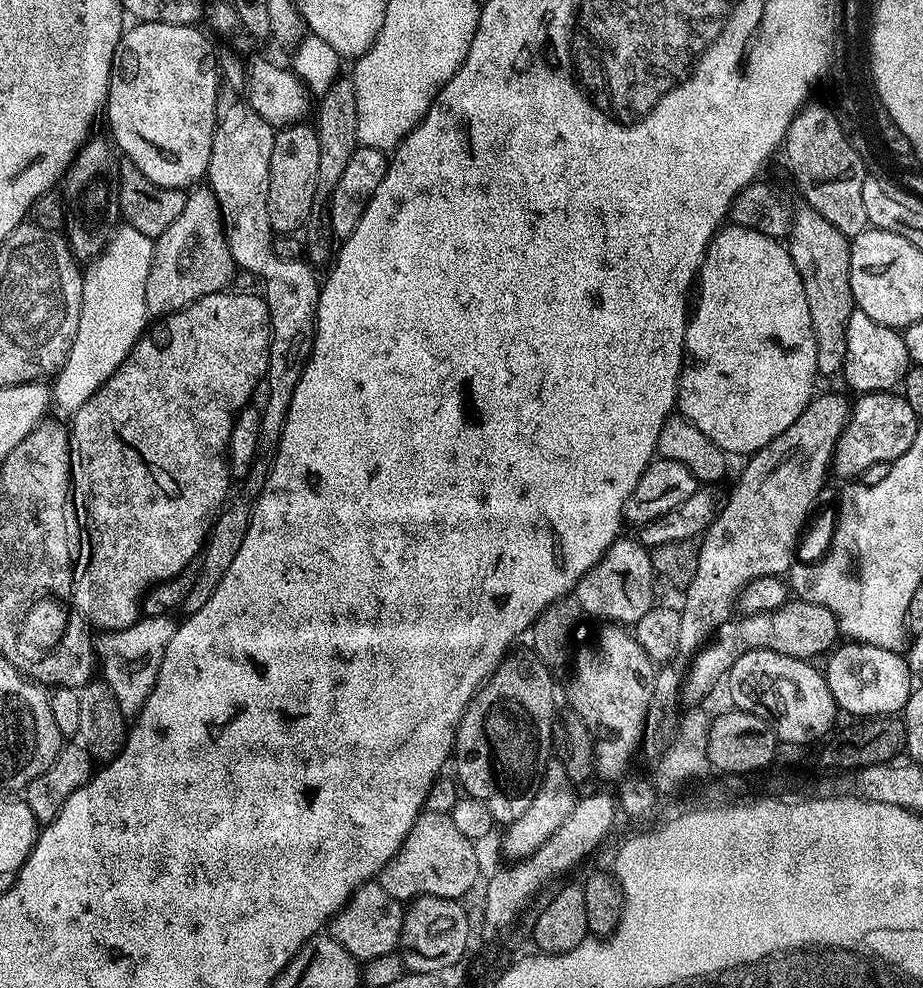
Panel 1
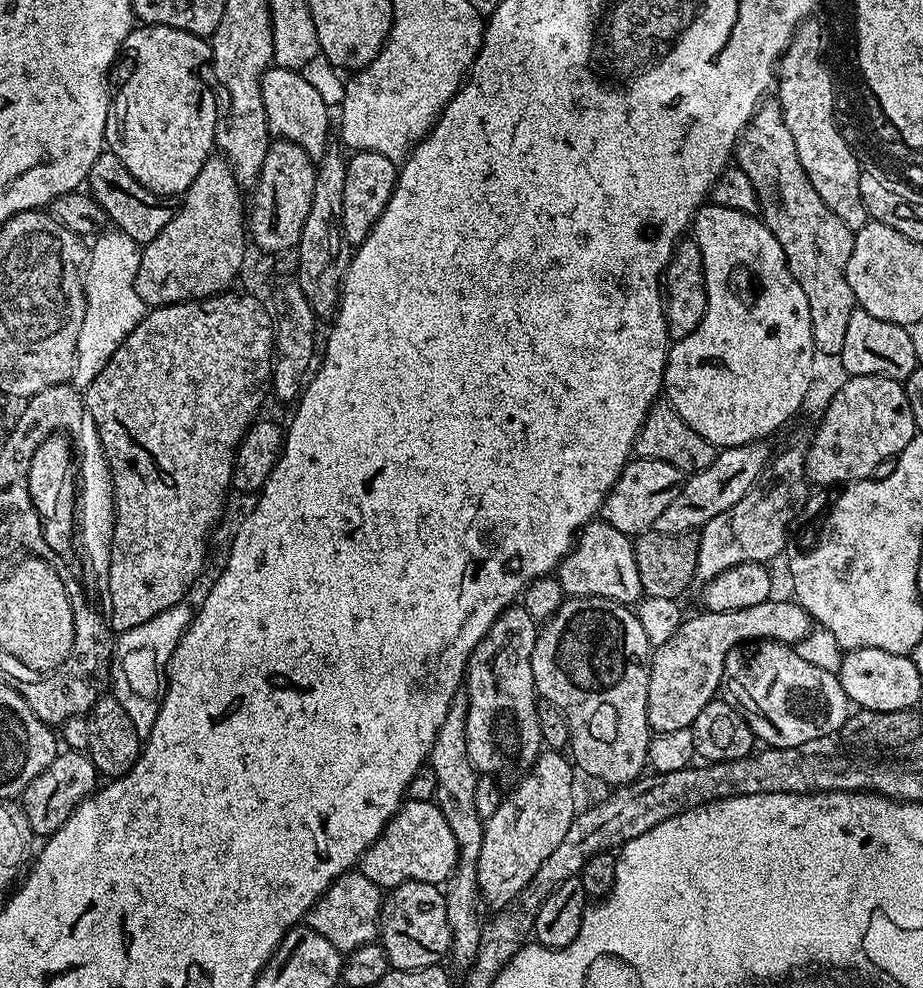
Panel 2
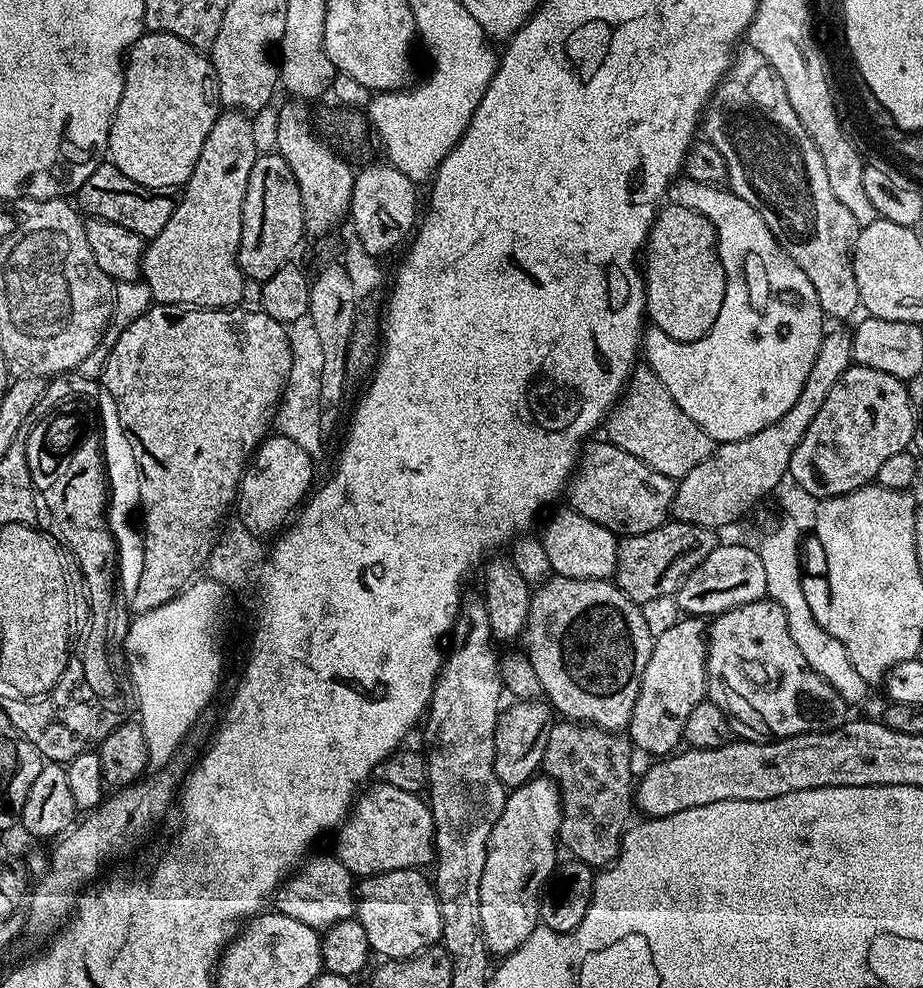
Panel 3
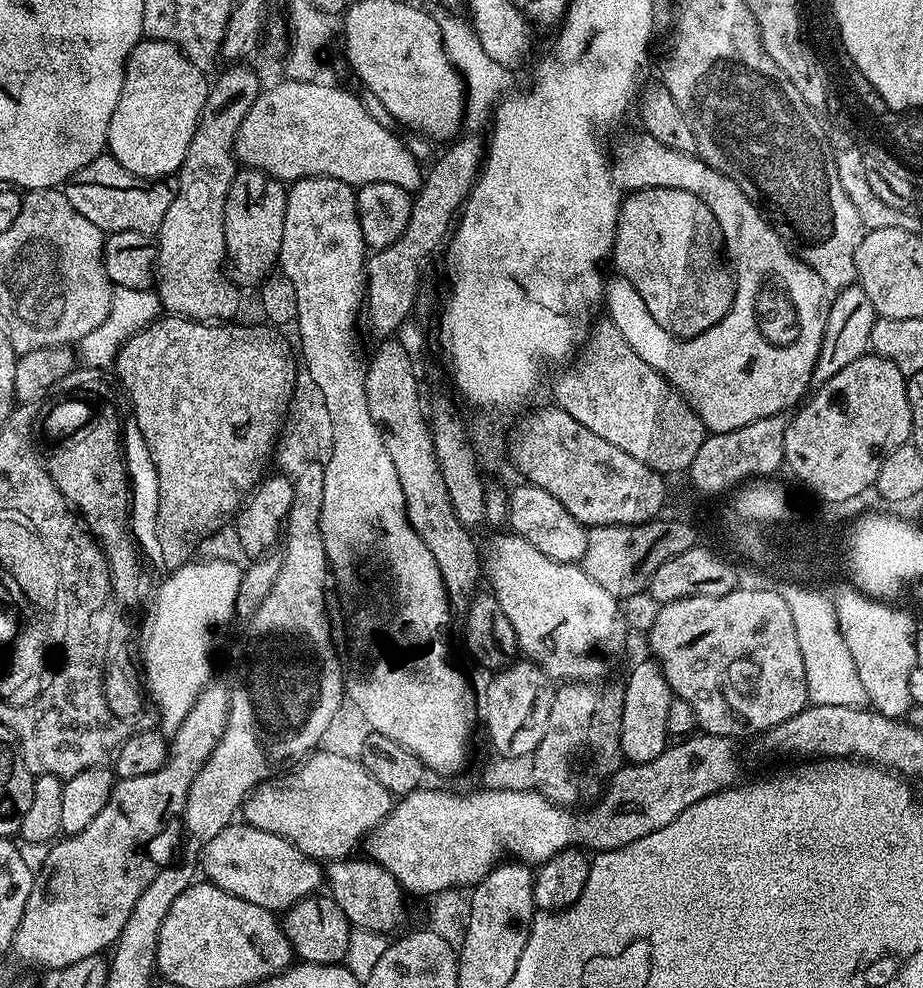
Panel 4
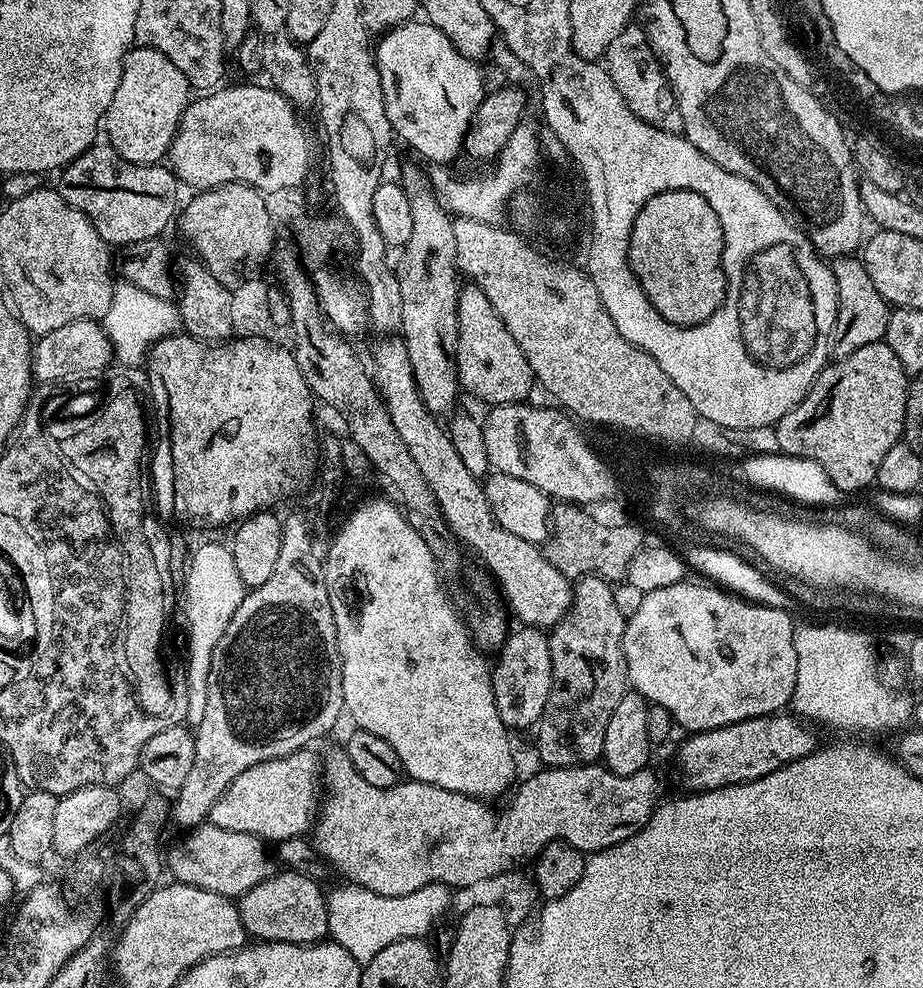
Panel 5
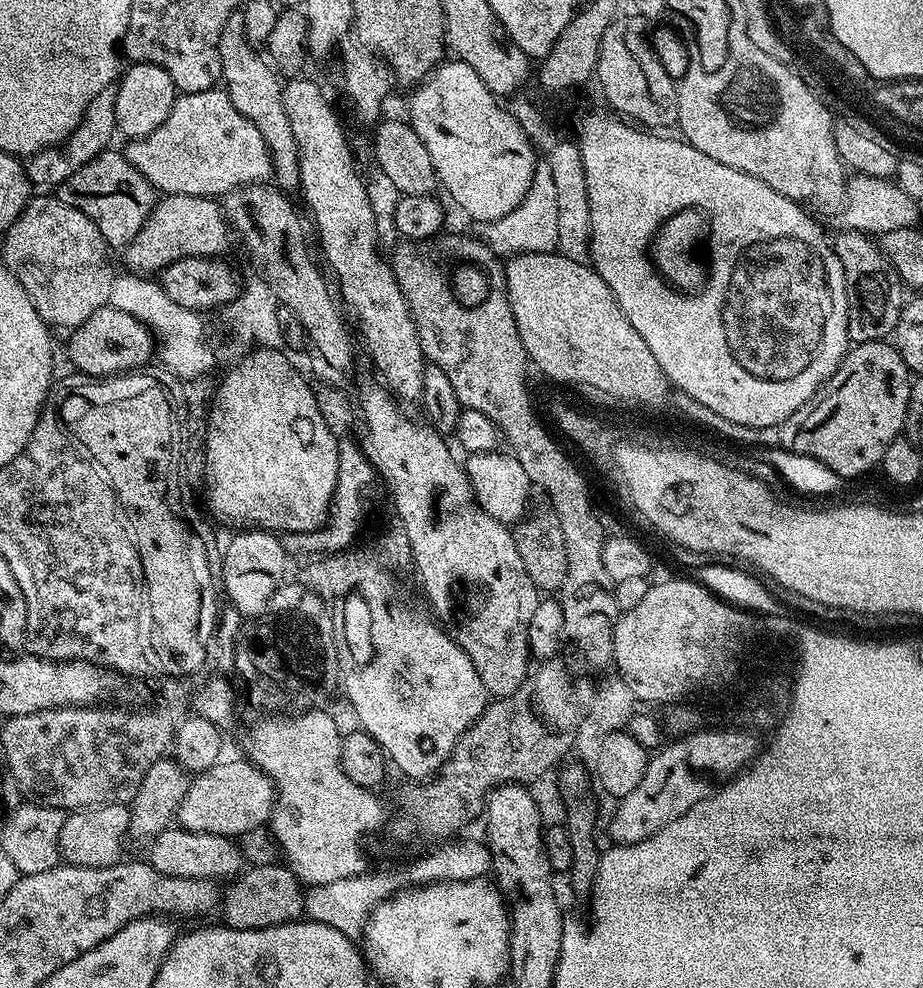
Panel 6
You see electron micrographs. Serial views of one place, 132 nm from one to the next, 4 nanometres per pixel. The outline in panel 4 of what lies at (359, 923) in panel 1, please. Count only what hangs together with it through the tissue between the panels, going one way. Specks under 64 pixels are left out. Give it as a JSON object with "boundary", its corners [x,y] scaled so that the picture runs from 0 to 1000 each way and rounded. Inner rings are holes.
{"boundary":[[[250,832],[223,853],[219,887],[224,894],[245,901],[245,905],[267,909],[267,913],[275,913],[275,917],[284,917],[300,925],[339,906],[342,898],[349,895],[348,876],[327,864],[323,856],[310,852],[310,848],[301,844],[280,840],[263,832]]]}

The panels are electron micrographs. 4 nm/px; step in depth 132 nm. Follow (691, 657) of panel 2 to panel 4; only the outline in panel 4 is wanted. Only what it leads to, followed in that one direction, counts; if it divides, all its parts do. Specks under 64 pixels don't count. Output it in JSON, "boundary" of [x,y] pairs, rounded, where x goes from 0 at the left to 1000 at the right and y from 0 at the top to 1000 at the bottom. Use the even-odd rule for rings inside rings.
{"boundary":[[[710,667],[693,668],[685,676],[680,689],[674,692],[676,710],[674,711],[674,763],[680,773],[709,771],[726,752],[724,728],[730,707],[728,695]]]}

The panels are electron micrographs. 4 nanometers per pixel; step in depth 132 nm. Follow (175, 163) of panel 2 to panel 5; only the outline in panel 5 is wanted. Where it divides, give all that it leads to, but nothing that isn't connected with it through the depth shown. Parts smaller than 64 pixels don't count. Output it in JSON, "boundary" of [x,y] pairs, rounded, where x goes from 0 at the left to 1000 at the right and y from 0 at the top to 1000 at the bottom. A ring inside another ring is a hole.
{"boundary":[[[144,47],[134,56],[132,79],[111,122],[111,134],[132,160],[146,166],[171,166],[181,159],[182,149],[206,104],[202,75],[166,49]],[[205,96],[205,97],[204,97]]]}

